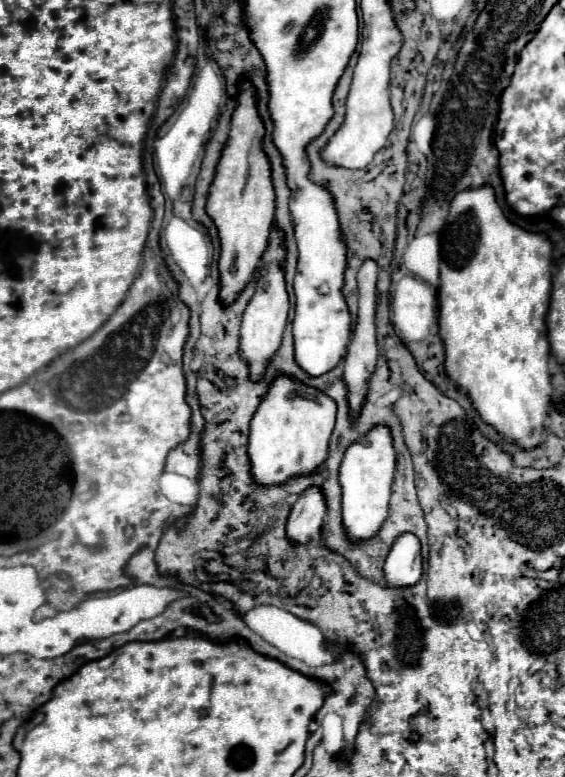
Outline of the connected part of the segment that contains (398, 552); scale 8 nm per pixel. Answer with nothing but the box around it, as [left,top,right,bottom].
[383,534,421,588]

